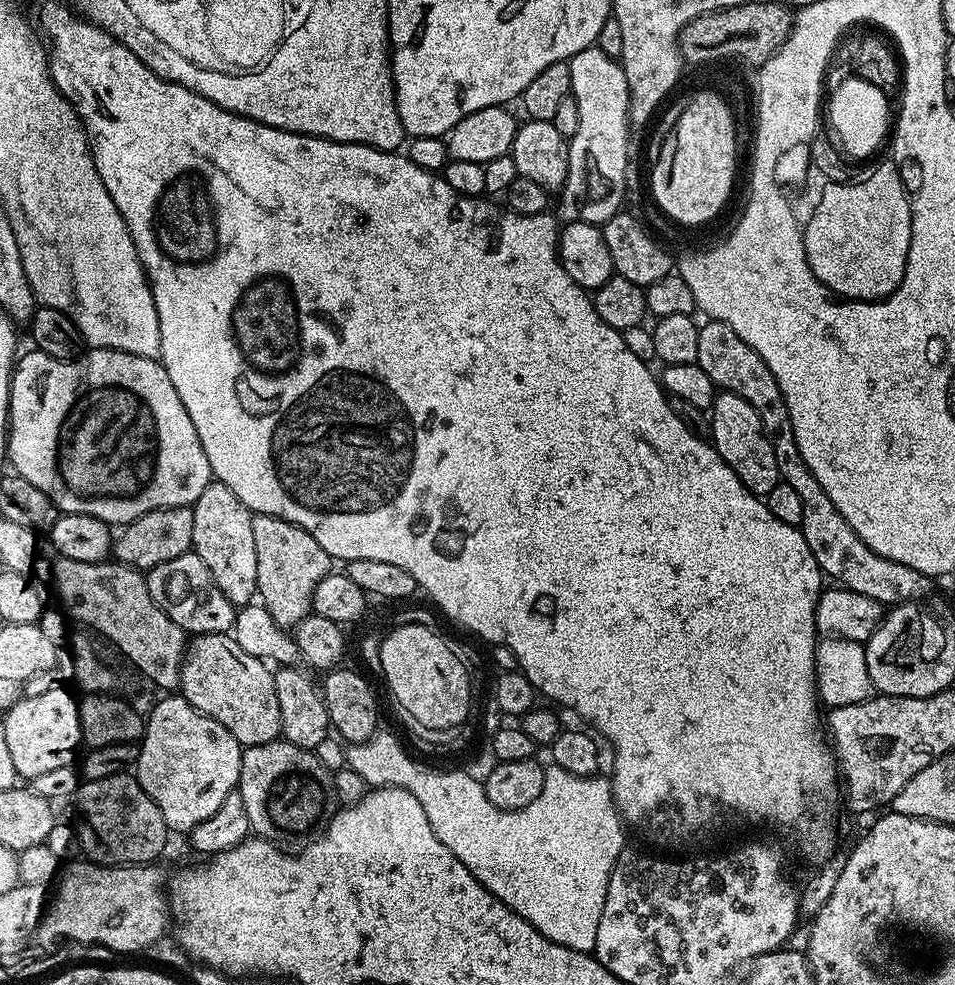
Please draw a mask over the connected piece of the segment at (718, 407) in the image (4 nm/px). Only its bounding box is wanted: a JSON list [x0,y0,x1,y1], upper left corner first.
[710,391,781,497]

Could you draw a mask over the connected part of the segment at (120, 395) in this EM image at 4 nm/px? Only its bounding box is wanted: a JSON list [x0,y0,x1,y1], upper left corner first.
[6,348,213,526]

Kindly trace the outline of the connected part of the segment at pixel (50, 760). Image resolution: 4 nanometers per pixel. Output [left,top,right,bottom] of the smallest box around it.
[4,686,82,782]

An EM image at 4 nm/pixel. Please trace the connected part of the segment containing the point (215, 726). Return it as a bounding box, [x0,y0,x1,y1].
[134,694,242,834]

